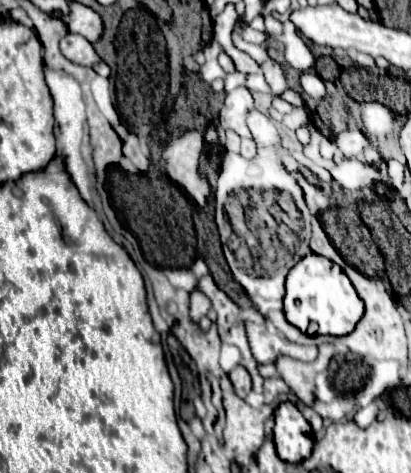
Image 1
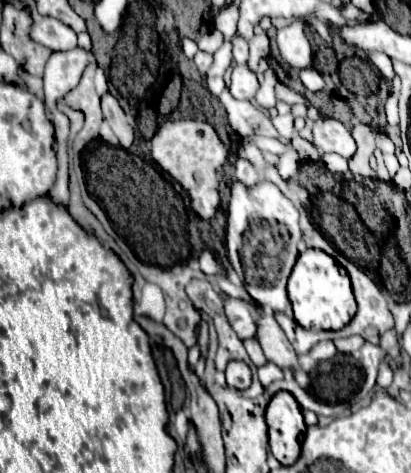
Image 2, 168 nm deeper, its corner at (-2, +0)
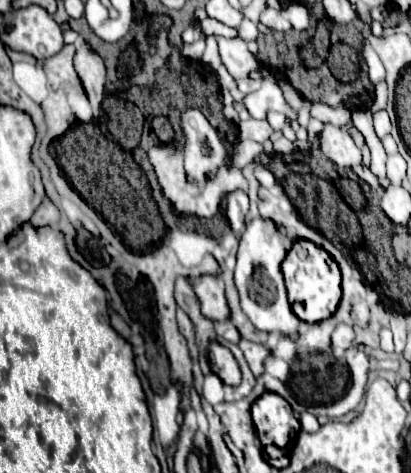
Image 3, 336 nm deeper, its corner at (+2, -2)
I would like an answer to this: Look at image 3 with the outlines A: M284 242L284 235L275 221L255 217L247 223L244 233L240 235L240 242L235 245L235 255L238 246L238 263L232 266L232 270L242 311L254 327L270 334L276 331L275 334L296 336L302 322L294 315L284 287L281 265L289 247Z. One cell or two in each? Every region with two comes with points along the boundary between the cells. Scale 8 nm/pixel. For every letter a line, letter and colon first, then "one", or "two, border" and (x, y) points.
A: one

